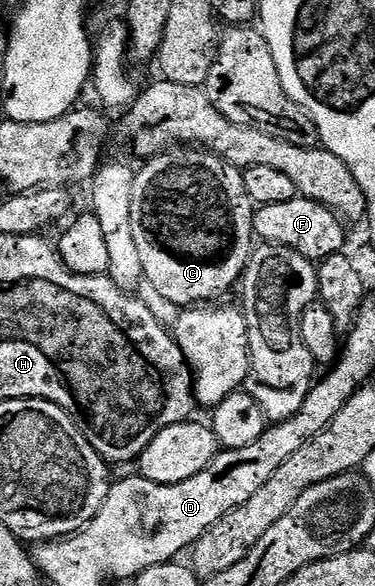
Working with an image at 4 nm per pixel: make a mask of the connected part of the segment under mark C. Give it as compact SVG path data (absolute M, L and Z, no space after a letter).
M183 145L178 149L161 151L150 156L143 168L135 171L133 185L133 241L141 261L143 279L153 285L178 309L192 305L207 305L218 295L223 295L231 286L238 284L247 268L253 250L256 208L249 193L245 193L243 171L229 165L210 151L192 149Z

